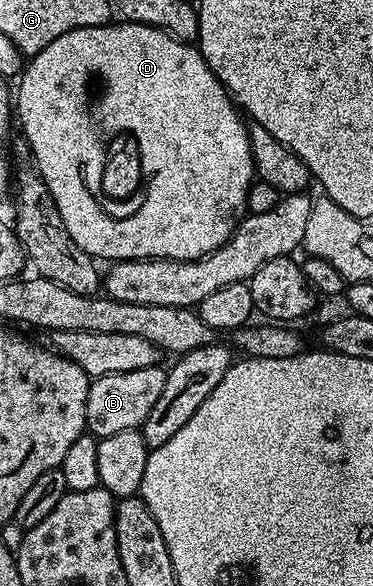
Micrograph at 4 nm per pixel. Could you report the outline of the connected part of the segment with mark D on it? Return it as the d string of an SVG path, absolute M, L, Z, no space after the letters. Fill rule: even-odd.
M111 21L102 27L85 27L84 29L72 29L56 41L52 41L40 53L36 53L25 64L20 78L16 83L16 119L22 122L21 134L31 147L34 155L35 165L44 181L47 183L48 191L54 198L54 205L60 211L68 236L84 253L94 256L95 260L121 261L123 259L203 259L220 249L230 239L231 233L240 222L240 216L246 211L246 198L250 192L250 184L255 182L254 162L252 161L252 149L250 148L250 133L248 123L240 114L235 100L232 98L226 86L212 73L212 69L206 64L206 58L198 50L197 46L183 43L180 39L162 31L152 25L143 23L132 23L129 21ZM94 79L98 82L98 96L94 99ZM114 131L126 131L132 139L140 141L144 158L152 169L148 181L141 184L142 199L139 203L121 203L120 200L105 199L107 184L98 180L100 173L100 156L102 150L100 145L104 142L104 136Z

